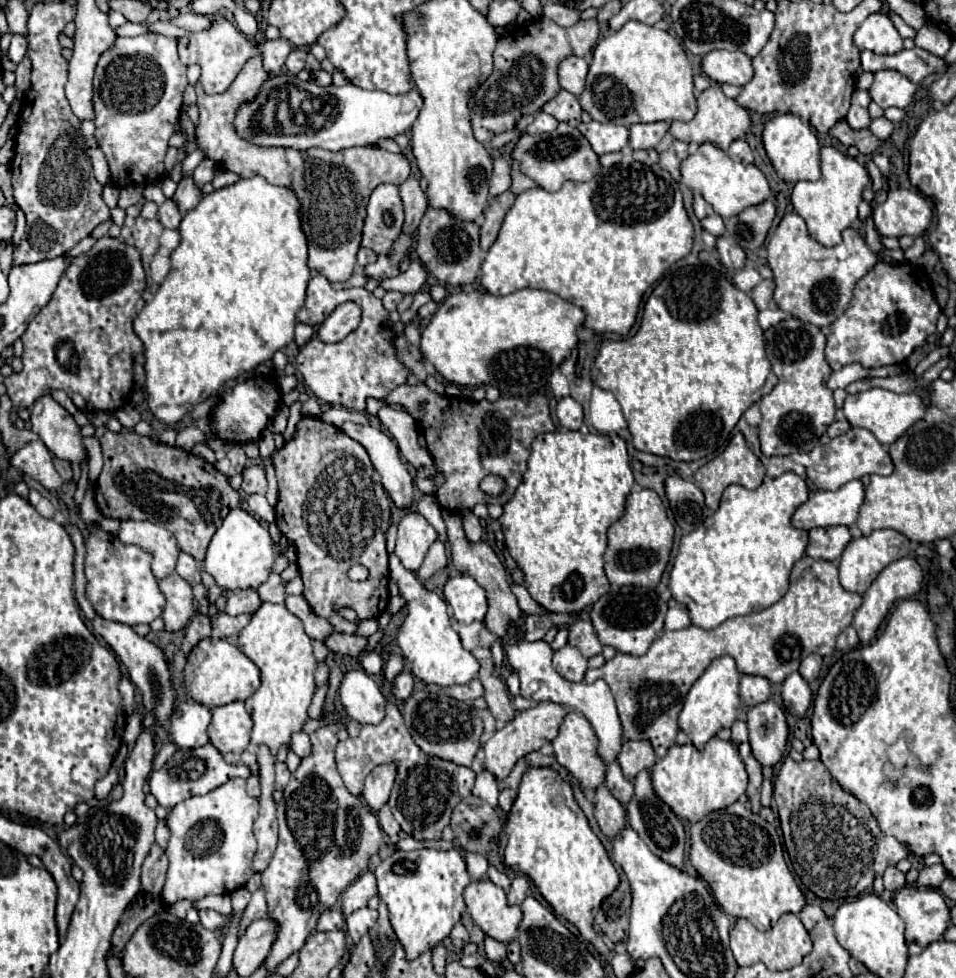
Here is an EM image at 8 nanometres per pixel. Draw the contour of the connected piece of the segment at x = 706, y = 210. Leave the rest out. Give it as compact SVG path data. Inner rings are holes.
M695 195L693 209L695 209L695 215L697 215L697 219L703 219L703 217L709 217L709 215L713 215L713 209L711 209L711 205L707 205L707 201L703 201L703 197L699 197L699 195Z

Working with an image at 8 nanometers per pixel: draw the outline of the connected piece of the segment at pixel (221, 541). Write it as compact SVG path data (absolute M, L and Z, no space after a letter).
M237 507L229 511L229 515L223 519L223 525L215 531L203 567L221 589L235 591L235 589L257 589L261 583L267 581L269 573L273 571L273 563L275 553L267 527L261 525L247 511Z

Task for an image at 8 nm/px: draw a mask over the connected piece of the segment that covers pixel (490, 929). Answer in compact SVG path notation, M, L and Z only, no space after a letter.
M489 879L473 881L465 889L463 897L473 921L483 929L485 935L505 945L517 939L523 911L517 905L507 905L507 897L501 887L497 887Z

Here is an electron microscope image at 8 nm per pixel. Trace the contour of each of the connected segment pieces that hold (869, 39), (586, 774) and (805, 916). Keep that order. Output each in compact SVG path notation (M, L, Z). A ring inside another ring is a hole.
M875 13L857 29L855 45L879 55L893 55L903 49L903 39L887 15Z
M571 709L563 717L559 735L551 745L559 765L563 765L587 789L595 789L605 781L605 763L595 753L597 737L581 713Z
M816 903L806 904L805 907L801 909L801 913L799 913L799 919L801 919L803 927L805 927L807 931L811 931L817 921L825 919L825 913L821 911L821 907Z

